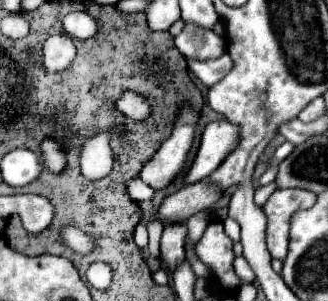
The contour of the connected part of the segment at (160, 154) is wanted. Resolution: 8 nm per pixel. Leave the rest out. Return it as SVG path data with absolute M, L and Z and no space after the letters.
M189 107L181 109L179 119L175 121L175 129L167 141L159 145L151 161L143 163L143 169L139 177L153 189L163 189L167 187L177 173L183 169L193 133L195 133L195 123L199 119L199 113L195 113Z

